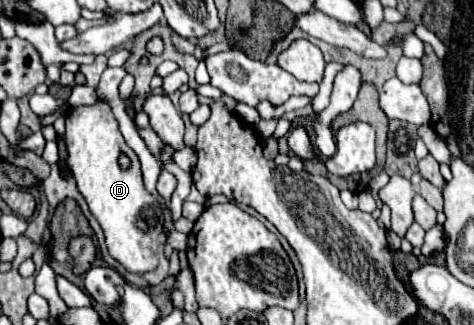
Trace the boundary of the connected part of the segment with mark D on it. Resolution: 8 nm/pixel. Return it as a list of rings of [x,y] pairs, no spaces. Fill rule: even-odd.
[[[106,102],[72,108],[65,116],[64,140],[67,166],[76,180],[78,192],[84,196],[92,216],[100,222],[108,252],[128,272],[146,274],[158,266],[158,236],[162,234],[162,208],[158,200],[144,188],[140,160],[126,144],[118,130],[118,122]],[[126,152],[132,160],[128,170],[118,166],[118,154]]]

